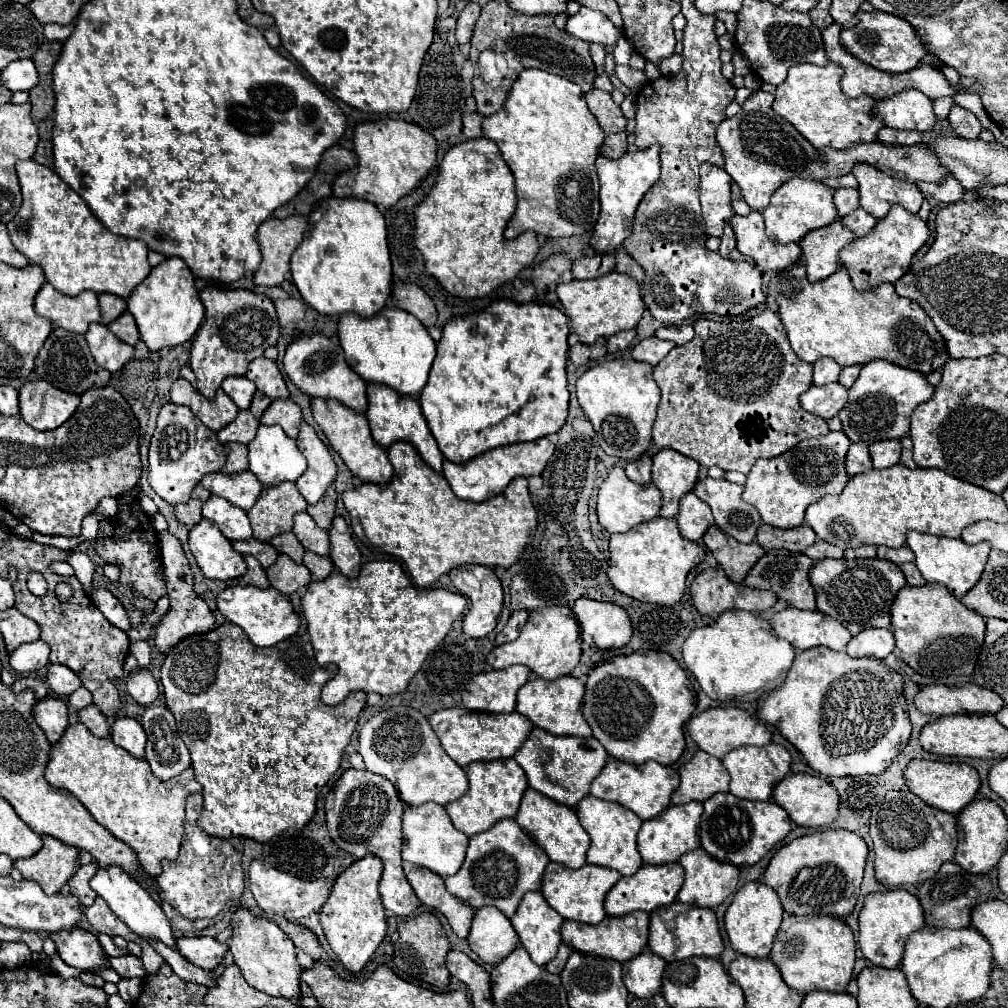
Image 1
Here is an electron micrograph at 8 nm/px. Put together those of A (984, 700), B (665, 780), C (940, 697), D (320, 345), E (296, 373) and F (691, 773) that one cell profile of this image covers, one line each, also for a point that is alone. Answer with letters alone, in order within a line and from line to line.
A C
B
D E
F

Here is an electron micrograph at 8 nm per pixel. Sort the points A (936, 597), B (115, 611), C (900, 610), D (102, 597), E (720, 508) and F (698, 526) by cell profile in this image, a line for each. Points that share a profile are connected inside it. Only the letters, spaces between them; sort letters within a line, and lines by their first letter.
A C
B D
E
F

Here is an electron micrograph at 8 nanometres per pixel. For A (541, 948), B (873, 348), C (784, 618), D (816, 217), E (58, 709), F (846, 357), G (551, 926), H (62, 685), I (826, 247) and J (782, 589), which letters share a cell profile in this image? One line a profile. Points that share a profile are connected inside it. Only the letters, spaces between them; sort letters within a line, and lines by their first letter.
A G
B F
C
D
E
H
I
J

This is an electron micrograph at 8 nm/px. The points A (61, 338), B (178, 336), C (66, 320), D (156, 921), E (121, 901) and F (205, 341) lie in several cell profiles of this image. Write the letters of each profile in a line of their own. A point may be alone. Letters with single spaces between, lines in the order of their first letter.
A
B
C
D E
F

